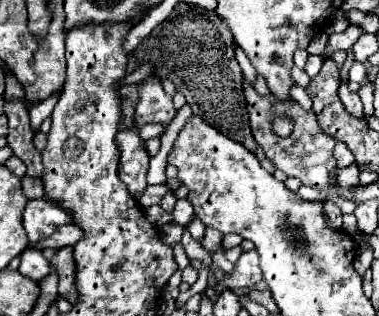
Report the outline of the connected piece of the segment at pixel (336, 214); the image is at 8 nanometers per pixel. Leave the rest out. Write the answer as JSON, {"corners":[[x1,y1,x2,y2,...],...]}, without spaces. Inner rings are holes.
{"corners":[[326,201,324,203,324,211,326,211,326,217,328,217,330,227,342,229,342,211,340,211,340,207,334,201]]}

